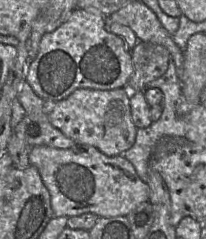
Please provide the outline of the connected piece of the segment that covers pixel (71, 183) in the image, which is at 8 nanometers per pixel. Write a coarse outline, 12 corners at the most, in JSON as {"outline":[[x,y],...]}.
{"outline":[[33,146],[54,217],[127,216],[150,187],[123,155]]}

